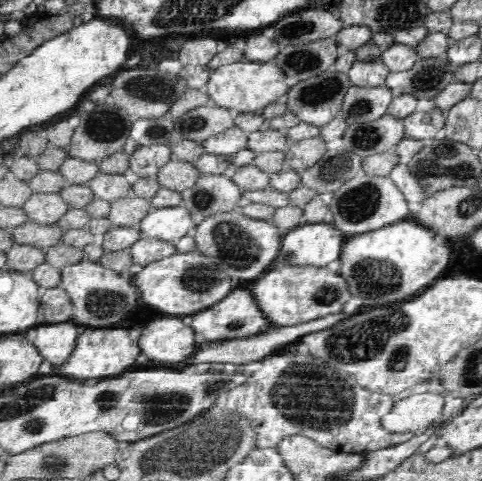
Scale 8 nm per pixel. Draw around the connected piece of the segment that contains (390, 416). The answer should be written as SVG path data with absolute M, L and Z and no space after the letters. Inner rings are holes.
M425 392L397 399L392 410L382 418L388 431L419 432L430 426L437 417L442 416L444 394Z

